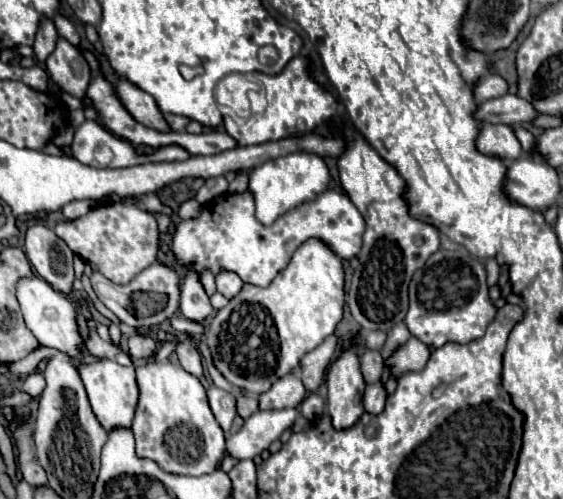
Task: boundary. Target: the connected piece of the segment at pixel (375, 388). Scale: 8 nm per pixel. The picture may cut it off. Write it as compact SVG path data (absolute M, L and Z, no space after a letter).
M381 382L369 384L369 386L365 388L365 396L363 396L365 412L369 412L369 414L379 414L379 412L383 412L385 400L387 400L387 392L385 392L385 388L383 388Z

